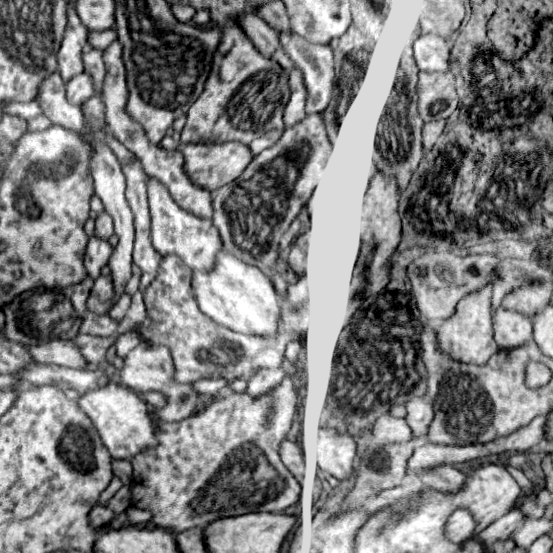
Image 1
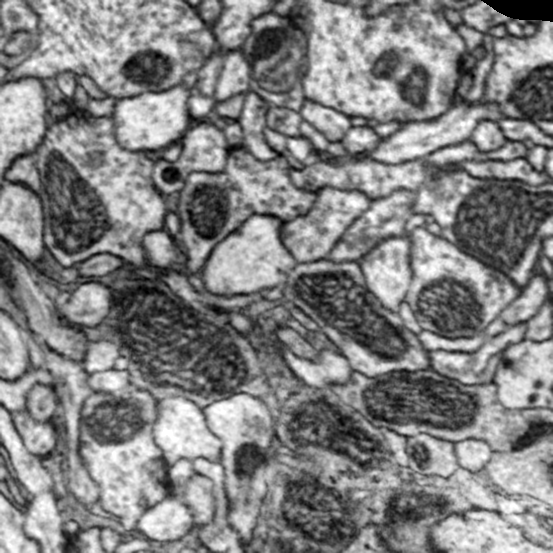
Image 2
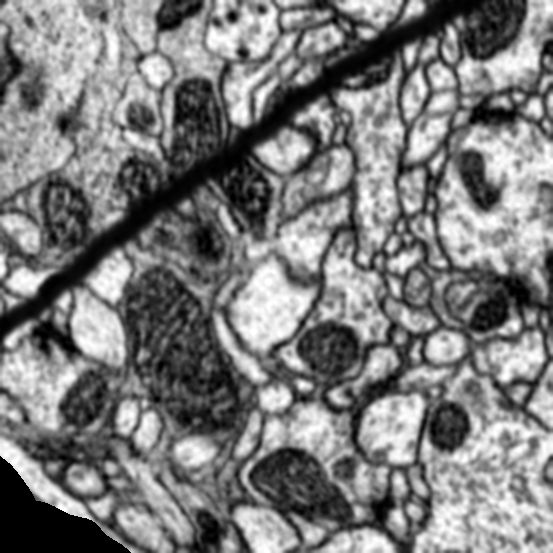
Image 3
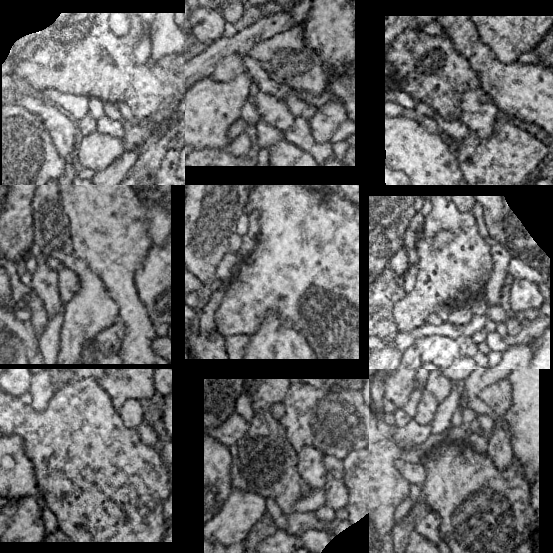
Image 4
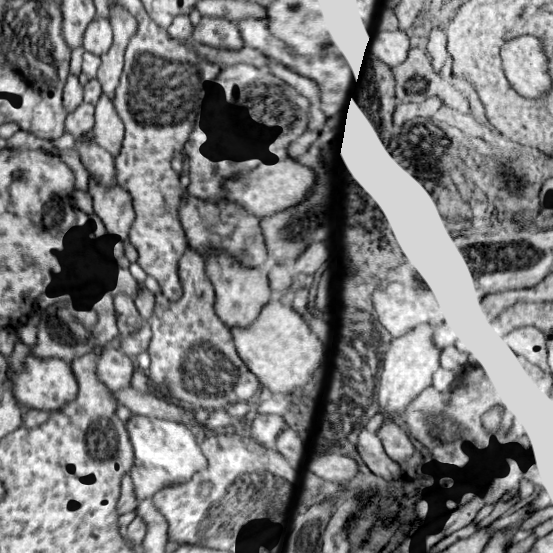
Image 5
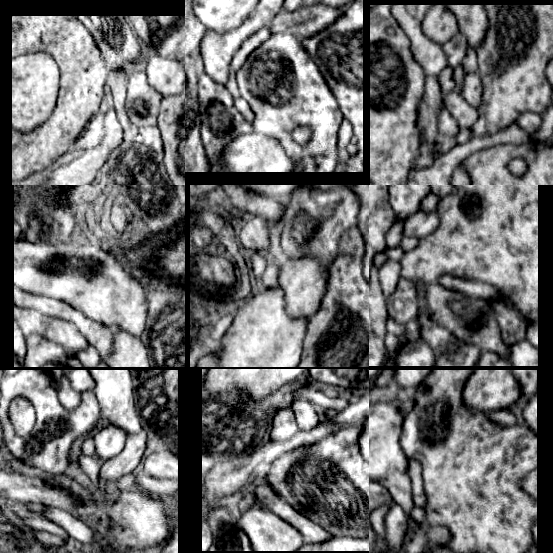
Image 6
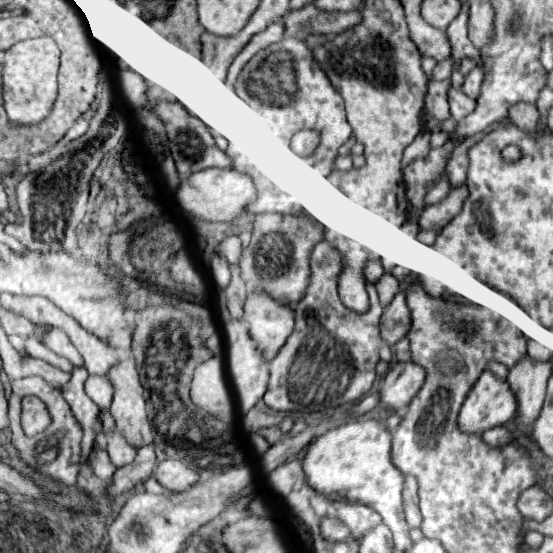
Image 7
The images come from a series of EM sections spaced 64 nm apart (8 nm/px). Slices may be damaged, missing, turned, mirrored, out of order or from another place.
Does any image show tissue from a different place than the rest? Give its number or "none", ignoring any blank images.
4

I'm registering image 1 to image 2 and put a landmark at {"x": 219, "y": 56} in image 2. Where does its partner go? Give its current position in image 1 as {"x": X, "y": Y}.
{"x": 52, "y": 372}

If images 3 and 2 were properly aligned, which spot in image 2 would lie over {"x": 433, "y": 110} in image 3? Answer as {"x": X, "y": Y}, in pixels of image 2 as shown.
{"x": 452, "y": 135}

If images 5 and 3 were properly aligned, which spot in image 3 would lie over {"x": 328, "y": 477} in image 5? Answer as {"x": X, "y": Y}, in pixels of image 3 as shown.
{"x": 183, "y": 465}

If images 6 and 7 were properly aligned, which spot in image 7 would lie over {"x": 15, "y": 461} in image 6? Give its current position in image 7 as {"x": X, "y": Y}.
{"x": 30, "y": 461}

